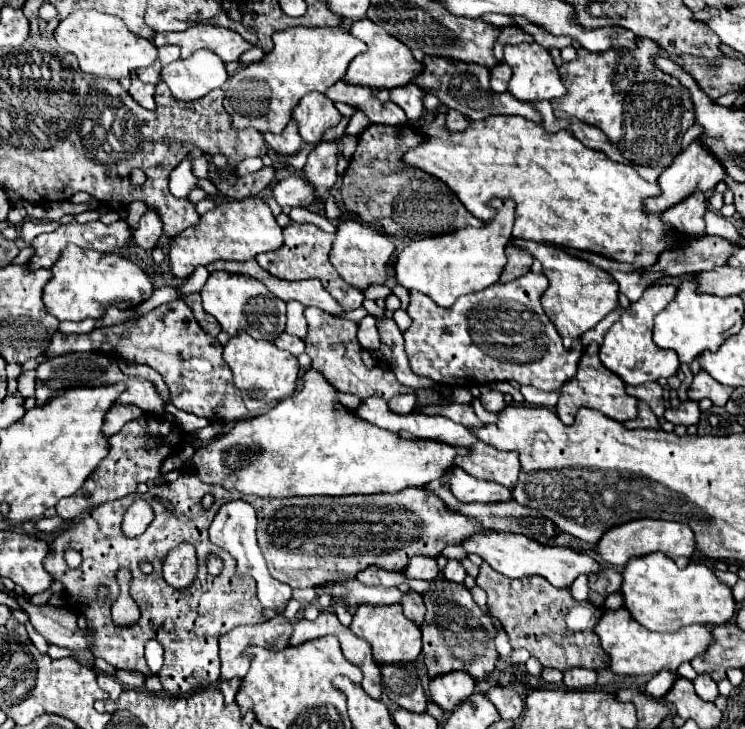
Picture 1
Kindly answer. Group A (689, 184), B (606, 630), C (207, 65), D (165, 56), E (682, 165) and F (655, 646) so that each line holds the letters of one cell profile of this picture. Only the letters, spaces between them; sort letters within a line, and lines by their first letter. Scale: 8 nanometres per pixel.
A E
B F
C
D

